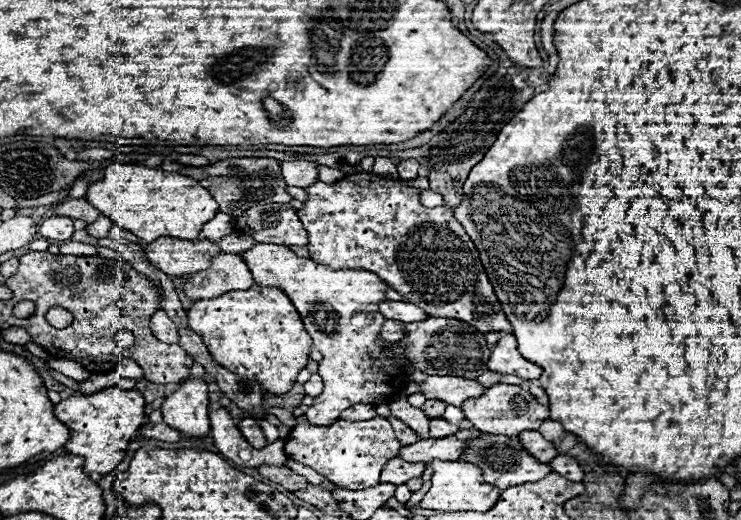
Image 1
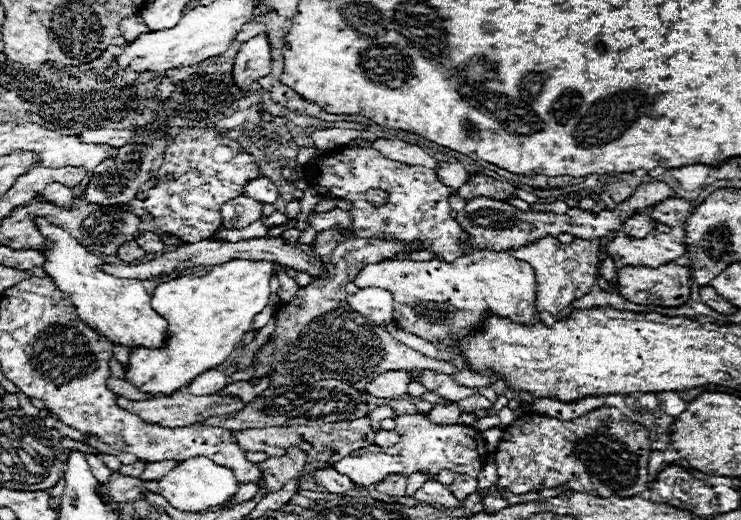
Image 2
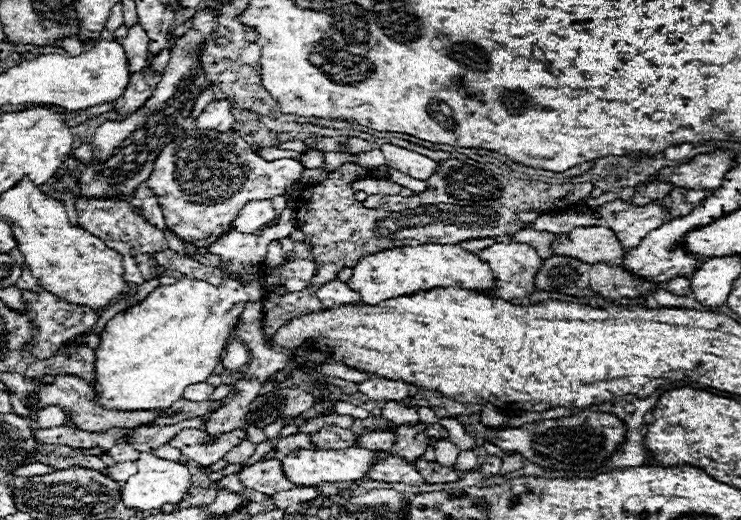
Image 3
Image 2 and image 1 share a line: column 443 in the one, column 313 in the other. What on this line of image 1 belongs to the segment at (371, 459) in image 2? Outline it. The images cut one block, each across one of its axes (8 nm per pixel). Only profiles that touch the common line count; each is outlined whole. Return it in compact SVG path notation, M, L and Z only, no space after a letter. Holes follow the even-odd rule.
M382 416L358 422L336 420L330 426L314 426L310 422L302 422L290 430L284 446L288 458L314 468L328 482L348 490L364 490L376 486L380 482L382 466L390 458L398 456L398 448L402 448L402 444L396 440L390 422Z

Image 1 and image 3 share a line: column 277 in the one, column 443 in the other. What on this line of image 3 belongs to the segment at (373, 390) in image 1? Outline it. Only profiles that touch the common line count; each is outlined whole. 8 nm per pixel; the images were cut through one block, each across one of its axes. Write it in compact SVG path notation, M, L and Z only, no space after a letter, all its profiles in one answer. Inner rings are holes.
M418 244L390 248L358 258L356 266L352 268L352 278L346 284L350 290L360 294L364 304L378 304L386 298L448 286L458 286L466 290L492 290L494 276L488 270L488 264L484 264L476 254L462 250L460 246Z

